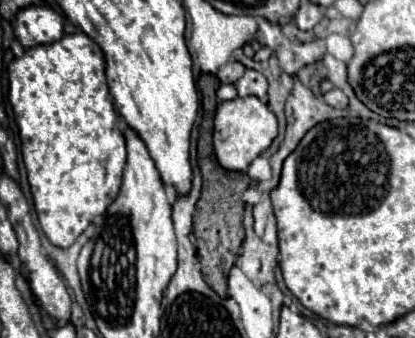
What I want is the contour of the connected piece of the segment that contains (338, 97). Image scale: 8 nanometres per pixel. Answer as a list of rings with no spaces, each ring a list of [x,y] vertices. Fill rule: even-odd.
[[[333,88],[331,92],[327,92],[325,96],[325,102],[329,104],[329,106],[333,106],[333,108],[339,108],[339,110],[343,110],[343,108],[347,108],[347,104],[349,104],[349,100],[347,100],[347,96],[339,90],[339,88]]]

